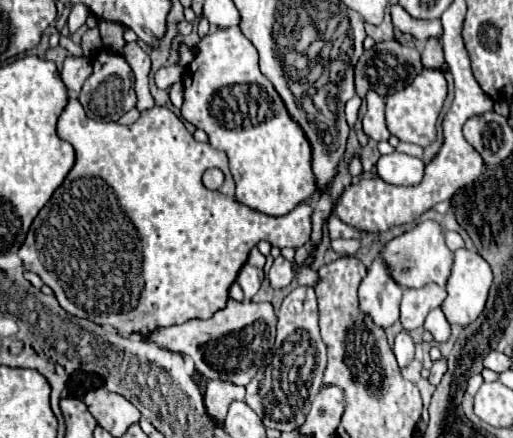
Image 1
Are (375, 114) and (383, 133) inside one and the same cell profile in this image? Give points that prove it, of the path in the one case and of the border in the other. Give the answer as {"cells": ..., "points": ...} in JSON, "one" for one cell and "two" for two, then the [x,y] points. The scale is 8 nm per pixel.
{"cells":"one","points":[[378,124]]}

